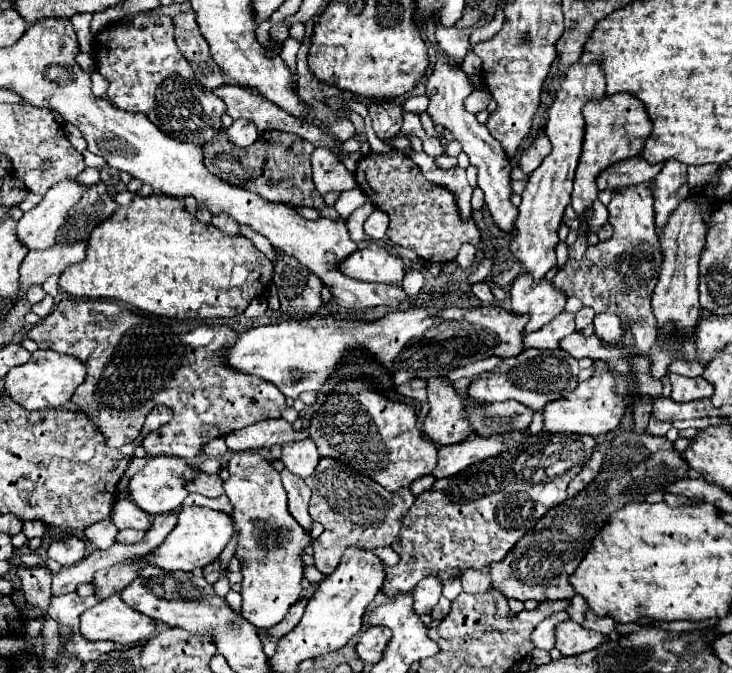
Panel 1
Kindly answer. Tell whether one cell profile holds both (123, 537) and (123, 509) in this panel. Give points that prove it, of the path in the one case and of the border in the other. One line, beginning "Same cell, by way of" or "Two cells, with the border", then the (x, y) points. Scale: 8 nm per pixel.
Two cells, with the border (119, 531), (125, 529), (134, 529), (135, 531), (144, 531), (145, 533)

